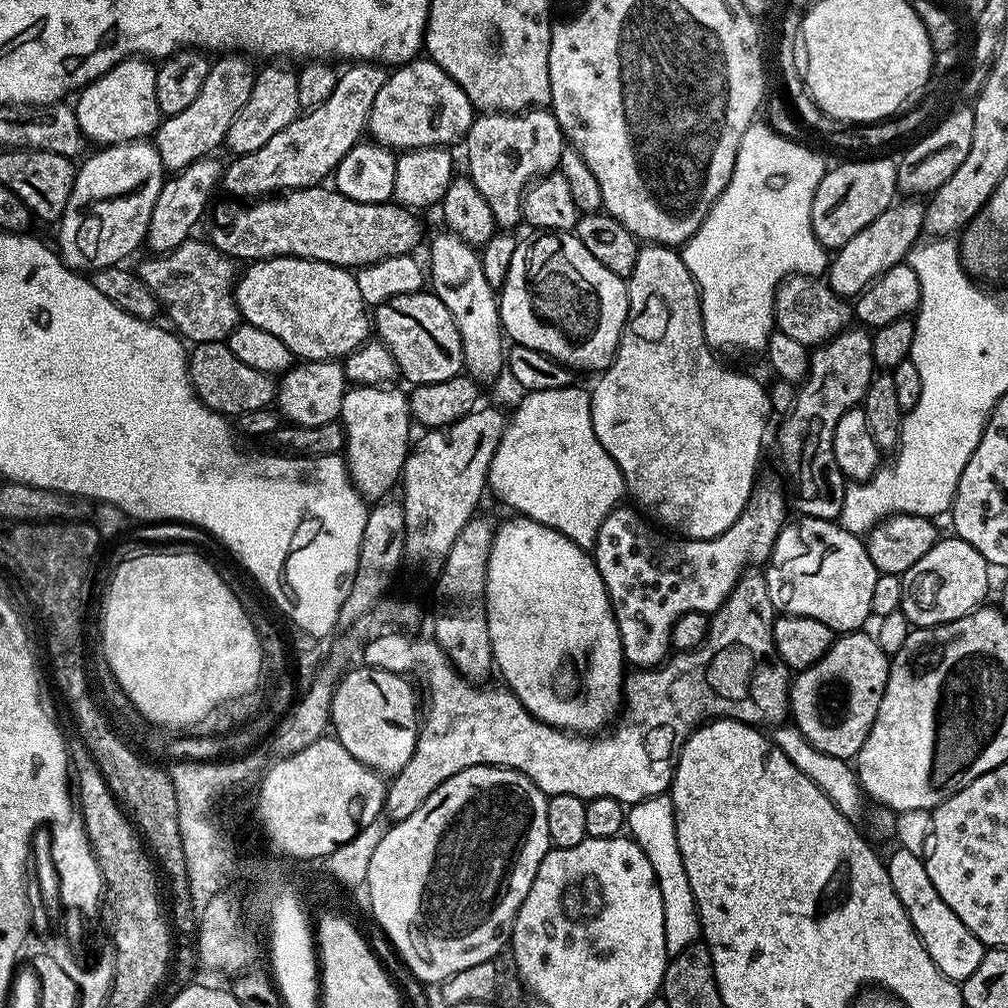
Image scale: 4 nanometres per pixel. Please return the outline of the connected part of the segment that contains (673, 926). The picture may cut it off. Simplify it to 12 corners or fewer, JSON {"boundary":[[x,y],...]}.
{"boundary":[[671,795],[626,812],[662,894],[666,950],[701,939]]}

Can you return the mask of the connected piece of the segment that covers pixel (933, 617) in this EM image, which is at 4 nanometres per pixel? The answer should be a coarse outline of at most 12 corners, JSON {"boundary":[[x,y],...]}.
{"boundary":[[937,539],[900,577],[909,625],[954,622],[985,603],[988,559]]}

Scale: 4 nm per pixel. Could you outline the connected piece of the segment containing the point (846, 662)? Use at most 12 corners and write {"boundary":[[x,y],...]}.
{"boundary":[[857,630],[791,677],[790,720],[851,761],[878,718],[890,657]]}

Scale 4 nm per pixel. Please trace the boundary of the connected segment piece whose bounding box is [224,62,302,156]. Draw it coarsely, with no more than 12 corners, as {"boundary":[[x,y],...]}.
{"boundary":[[283,63],[256,73],[224,144],[262,150],[301,115],[298,78]]}

